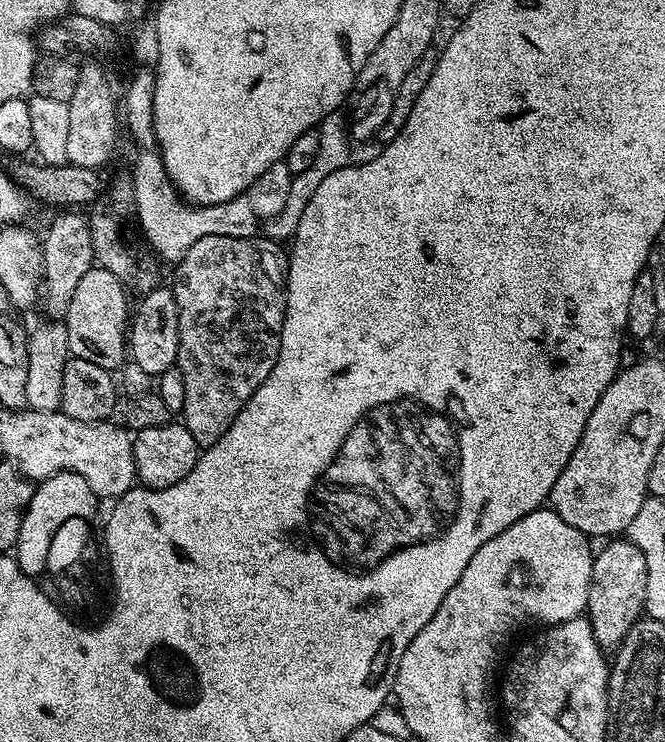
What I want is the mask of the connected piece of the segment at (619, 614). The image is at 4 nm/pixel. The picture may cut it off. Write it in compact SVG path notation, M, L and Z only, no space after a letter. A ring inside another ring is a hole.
M612 538L592 561L592 585L588 591L587 619L592 621L594 638L605 650L616 650L630 626L641 619L648 598L648 567L642 550L628 538Z

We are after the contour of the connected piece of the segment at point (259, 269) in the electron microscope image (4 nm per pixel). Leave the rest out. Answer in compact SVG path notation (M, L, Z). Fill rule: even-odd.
M259 235L243 236L242 238L226 238L225 236L211 236L202 238L199 242L194 242L190 250L175 265L176 277L170 281L170 287L176 305L178 306L178 350L176 351L175 367L182 374L182 382L186 382L186 402L182 413L182 423L190 434L194 434L194 442L201 446L207 446L218 442L222 434L226 434L228 427L234 422L234 418L246 406L246 402L266 382L270 370L274 370L274 362L280 353L280 339L282 338L282 326L284 325L284 315L286 314L286 302L288 301L288 257L285 249L277 241L271 238L260 240Z

